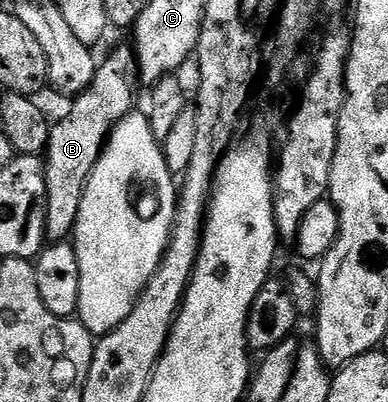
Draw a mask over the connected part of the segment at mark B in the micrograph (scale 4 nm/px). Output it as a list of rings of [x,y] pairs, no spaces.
[[[131,45],[120,46],[108,59],[96,67],[92,83],[71,99],[72,107],[61,122],[52,122],[52,131],[46,151],[46,228],[49,243],[63,242],[73,237],[78,208],[82,204],[82,192],[88,183],[94,164],[98,164],[104,152],[113,126],[133,113],[136,102],[136,86],[140,82],[140,69],[136,52]]]

